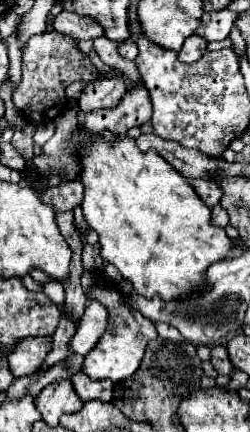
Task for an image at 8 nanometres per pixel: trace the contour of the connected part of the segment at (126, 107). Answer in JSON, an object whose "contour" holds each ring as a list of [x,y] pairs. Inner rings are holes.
{"contour":[[[136,83],[118,107],[114,109],[100,109],[100,111],[90,111],[90,113],[78,113],[78,125],[82,125],[90,133],[98,133],[104,129],[110,129],[114,133],[124,135],[126,129],[130,127],[140,127],[142,123],[150,121],[152,107],[148,101],[148,93],[142,83]]]}

